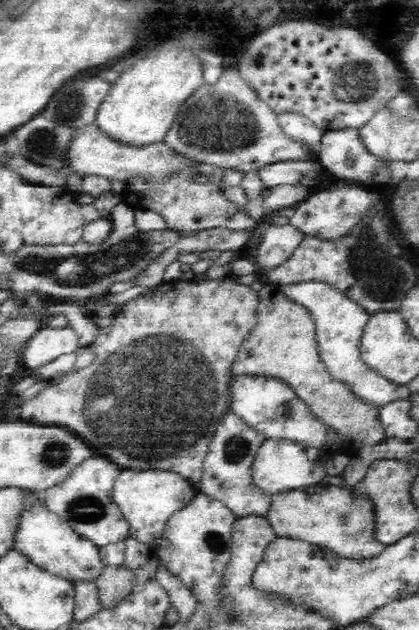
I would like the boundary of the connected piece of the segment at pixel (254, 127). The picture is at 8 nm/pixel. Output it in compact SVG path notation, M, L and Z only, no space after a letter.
M222 67L212 83L201 79L200 85L196 85L178 106L164 143L191 160L223 171L236 170L243 175L280 161L319 162L321 143L306 143L309 148L304 147L302 140L290 136L282 128L278 114L248 84L238 68Z

